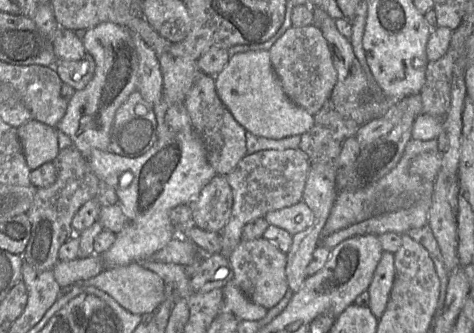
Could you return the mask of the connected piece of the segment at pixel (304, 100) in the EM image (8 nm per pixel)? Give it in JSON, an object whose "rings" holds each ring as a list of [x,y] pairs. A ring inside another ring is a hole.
{"rings":[[[314,24],[291,27],[274,43],[269,53],[274,72],[287,97],[314,116],[329,99],[337,83],[337,71],[321,30]]]}

